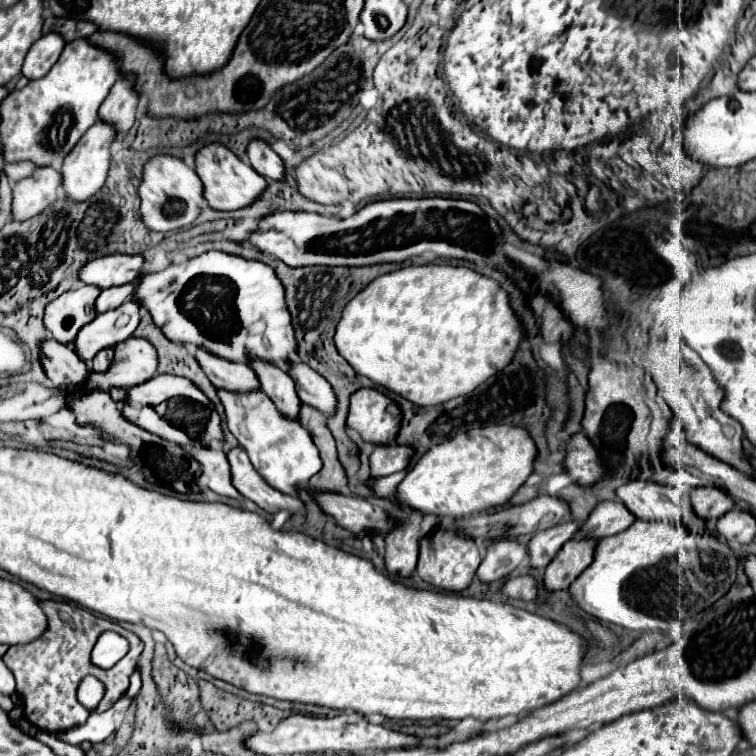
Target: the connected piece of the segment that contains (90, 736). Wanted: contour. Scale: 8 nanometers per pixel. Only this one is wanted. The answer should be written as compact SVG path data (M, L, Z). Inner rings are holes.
M121 697L111 709L107 709L105 713L91 713L87 723L85 725L79 725L75 729L69 729L69 731L63 731L59 733L57 737L65 743L71 743L71 745L79 745L83 741L91 741L91 743L101 743L105 739L109 739L115 731L115 719L113 715L117 711L123 711L127 709L131 703L129 697Z

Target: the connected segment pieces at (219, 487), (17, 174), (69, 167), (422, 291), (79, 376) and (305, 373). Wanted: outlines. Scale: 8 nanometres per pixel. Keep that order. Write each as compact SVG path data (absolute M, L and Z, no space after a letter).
M199 447L197 451L193 451L193 459L201 465L203 477L207 479L207 487L211 491L217 491L219 495L225 495L225 497L235 497L235 499L241 497L231 483L229 461L221 449Z
M7 163L7 177L11 181L19 181L19 179L25 179L33 173L33 165L31 163Z
M101 119L83 135L83 141L79 141L79 145L75 145L75 149L65 157L65 163L61 167L67 197L71 197L73 201L85 201L103 187L107 171L109 171L109 163L111 163L109 149L115 139L117 139L115 127L111 123L101 121Z
M409 265L409 267L403 267L399 271L393 271L393 273L387 273L387 275L377 277L355 299L351 299L351 303L343 311L343 317L341 317L339 325L337 325L335 345L337 345L339 353L349 361L349 365L359 375L365 375L373 383L383 385L385 389L389 389L389 391L405 397L407 401L425 407L425 405L441 405L443 401L455 399L459 395L467 395L475 387L479 387L479 383L487 381L491 375L495 375L501 369L505 369L511 363L515 351L519 349L519 343L523 341L523 337L525 337L525 327L517 319L515 311L511 309L507 291L503 291L493 279L489 279L489 277L485 277L485 275L469 269L469 267L455 267L455 265Z
M55 339L39 343L39 361L51 385L75 389L87 381L89 371L85 367L85 361L75 357L69 345L57 343Z
M291 359L291 365L287 365L287 373L293 377L297 395L301 397L303 403L307 403L327 415L335 413L335 405L337 405L335 393L333 393L331 385L327 385L327 381L323 381L323 377L317 371L313 371L303 361Z

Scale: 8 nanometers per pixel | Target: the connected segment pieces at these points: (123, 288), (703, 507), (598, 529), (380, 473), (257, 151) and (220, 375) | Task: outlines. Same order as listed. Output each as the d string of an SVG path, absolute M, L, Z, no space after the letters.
M131 283L119 285L119 287L111 287L111 289L103 289L99 299L95 301L97 313L105 313L105 311L111 311L115 307L121 307L125 301L131 299L133 291L135 291L135 285L131 285Z
M695 487L689 493L691 497L691 505L693 511L701 517L701 519L711 519L717 521L719 517L723 517L723 513L727 513L729 509L735 507L735 501L731 497L727 497L727 493L723 493L723 489L715 489L715 487Z
M603 501L591 511L587 521L579 529L577 537L603 539L603 537L621 533L633 521L635 521L635 515L621 501Z
M397 443L375 447L375 451L369 457L371 477L379 479L385 475L403 471L409 465L413 453L415 453L415 449L407 449L407 445L397 445Z
M251 139L247 145L247 157L259 175L275 181L283 179L283 161L265 141Z
M197 349L195 359L197 359L199 367L203 369L203 373L211 379L211 383L215 387L231 389L231 391L259 389L257 375L247 365L223 361L221 357L215 357L213 353L207 353L205 349Z

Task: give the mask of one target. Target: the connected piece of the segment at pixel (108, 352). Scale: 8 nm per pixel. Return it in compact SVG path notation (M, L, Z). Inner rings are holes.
M113 347L101 349L101 351L95 355L95 359L91 361L93 371L97 371L97 373L107 371L107 369L109 369L109 365L111 365L111 359L113 359Z

